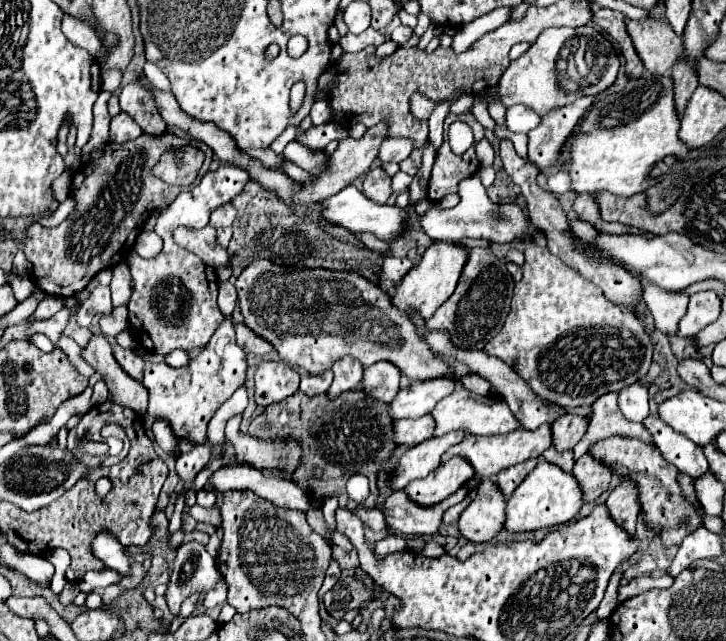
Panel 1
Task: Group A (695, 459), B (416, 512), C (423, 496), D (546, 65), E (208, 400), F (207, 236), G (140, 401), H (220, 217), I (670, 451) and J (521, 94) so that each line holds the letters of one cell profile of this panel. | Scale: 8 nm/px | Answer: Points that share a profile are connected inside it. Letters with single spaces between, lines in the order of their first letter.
A I
B
C
D J
E
F
G
H

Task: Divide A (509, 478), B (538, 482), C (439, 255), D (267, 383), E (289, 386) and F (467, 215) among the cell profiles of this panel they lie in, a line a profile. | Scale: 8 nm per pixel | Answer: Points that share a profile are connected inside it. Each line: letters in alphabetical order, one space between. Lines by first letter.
A
B
C
D E
F

